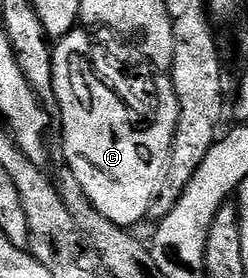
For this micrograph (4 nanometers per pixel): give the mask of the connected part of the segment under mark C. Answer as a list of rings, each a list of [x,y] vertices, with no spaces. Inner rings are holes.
[[[77,29],[71,31],[65,39],[55,44],[52,52],[52,94],[54,103],[60,106],[60,131],[64,134],[64,159],[68,162],[67,170],[82,185],[82,193],[114,225],[125,229],[135,228],[135,223],[149,218],[148,210],[162,185],[162,177],[168,168],[168,158],[172,156],[172,142],[176,132],[176,124],[180,116],[178,97],[174,93],[174,85],[171,81],[165,82],[162,86],[162,93],[165,94],[163,101],[164,111],[159,112],[160,125],[152,128],[146,133],[134,133],[132,129],[124,129],[124,119],[128,107],[122,101],[117,101],[108,94],[106,85],[102,85],[98,75],[92,68],[92,35],[87,30]]]

